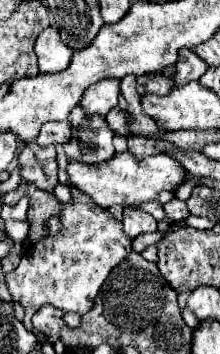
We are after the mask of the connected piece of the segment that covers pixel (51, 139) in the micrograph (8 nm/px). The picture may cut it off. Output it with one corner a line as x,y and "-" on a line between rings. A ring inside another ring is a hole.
61,120
61,122
49,122
41,126
39,136
35,138
35,142
39,146
47,146
47,144
65,144
65,140
69,140
71,132
69,132
69,120

